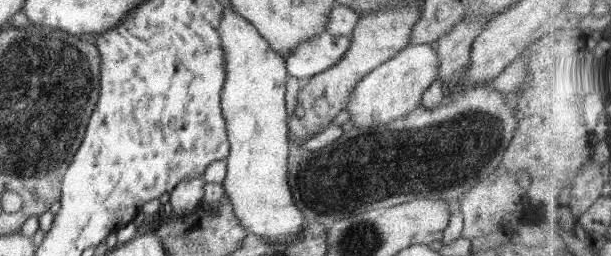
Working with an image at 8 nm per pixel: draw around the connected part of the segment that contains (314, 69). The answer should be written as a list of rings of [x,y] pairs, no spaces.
[[[324,31],[318,36],[306,39],[286,59],[286,70],[291,77],[301,79],[313,77],[335,65],[348,50],[350,38],[347,35],[331,35]]]

